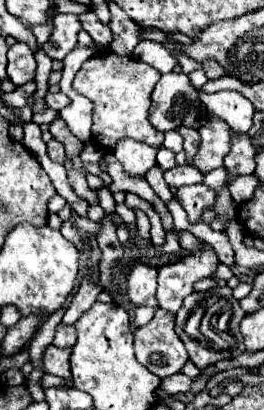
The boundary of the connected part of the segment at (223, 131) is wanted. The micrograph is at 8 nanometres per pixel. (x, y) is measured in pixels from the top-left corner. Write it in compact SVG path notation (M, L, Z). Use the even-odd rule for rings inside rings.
M205 114L203 118L207 120L201 120L201 126L197 128L201 134L201 148L197 150L193 164L207 174L209 170L219 168L223 164L223 158L229 154L231 128L217 116Z

